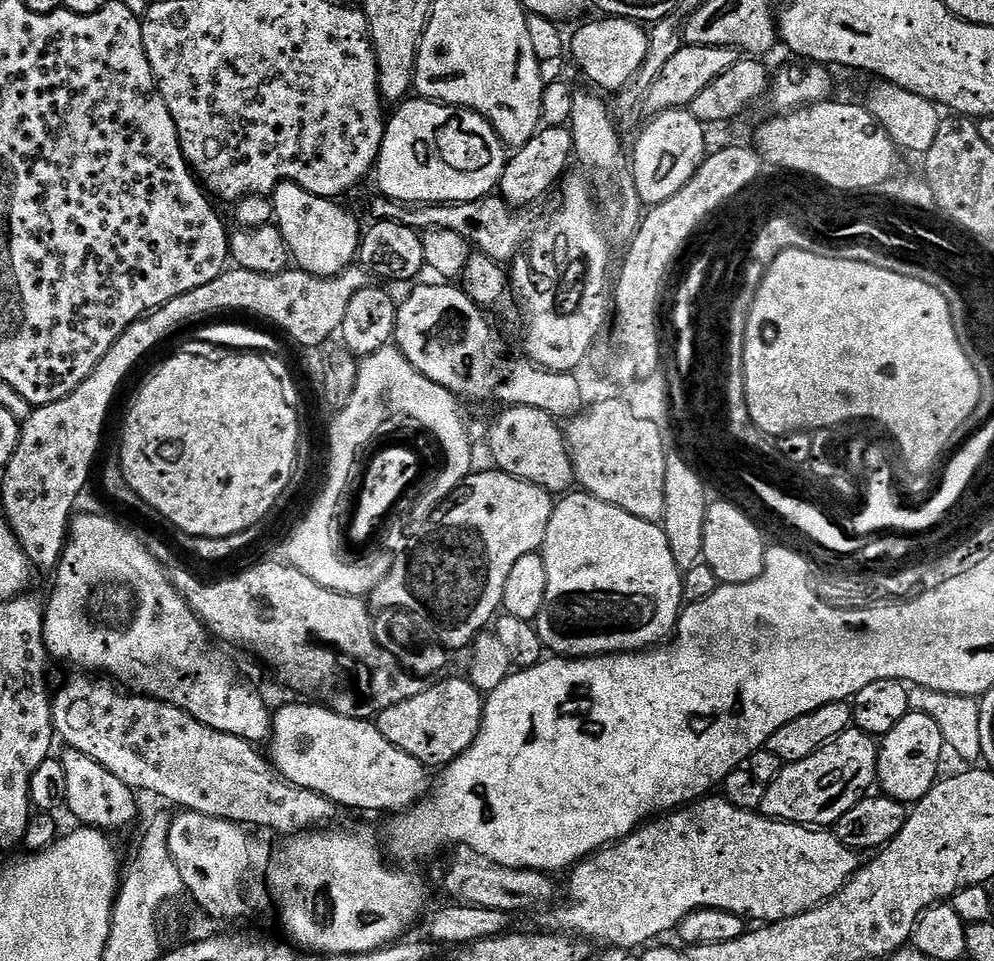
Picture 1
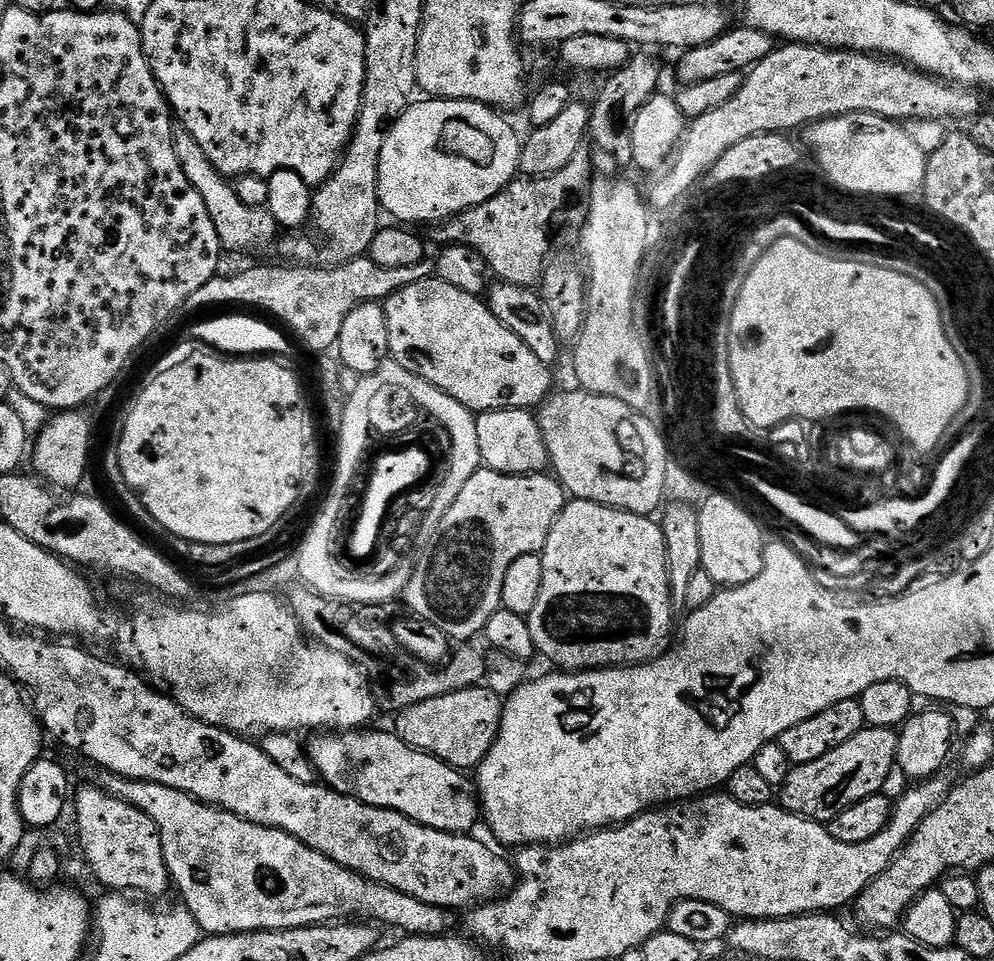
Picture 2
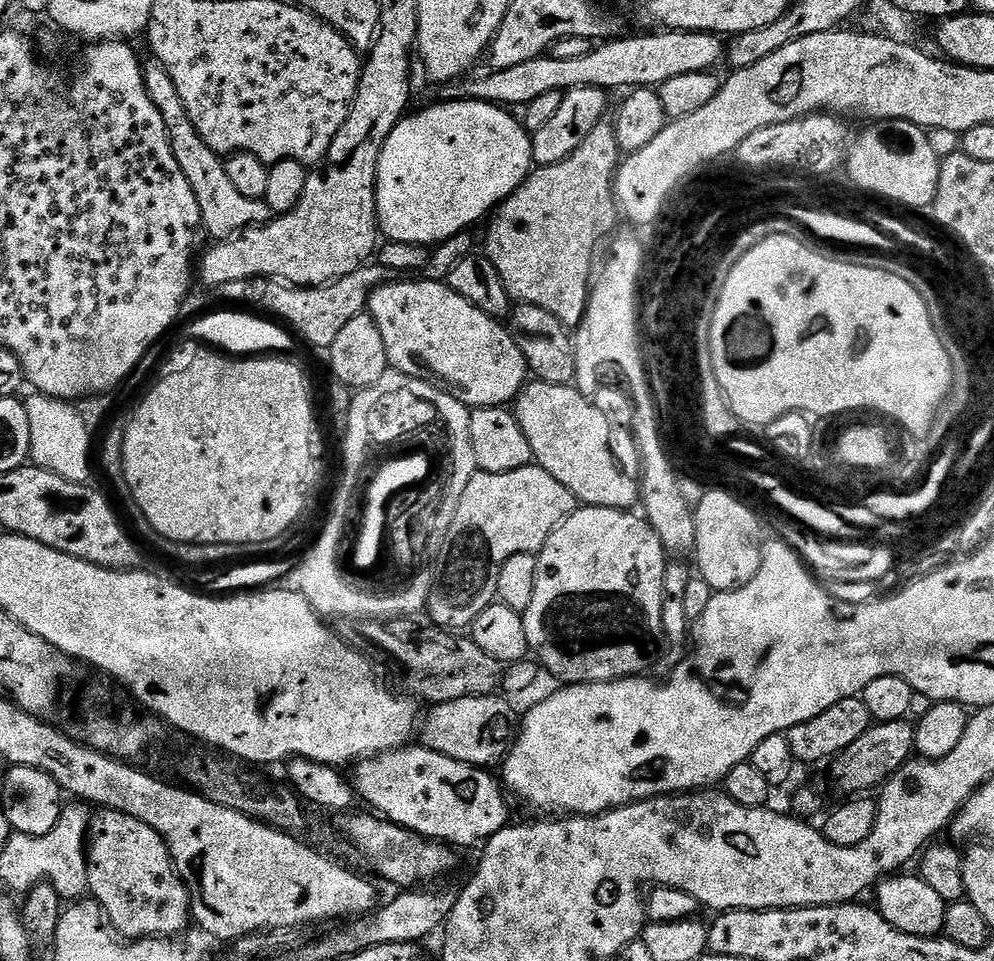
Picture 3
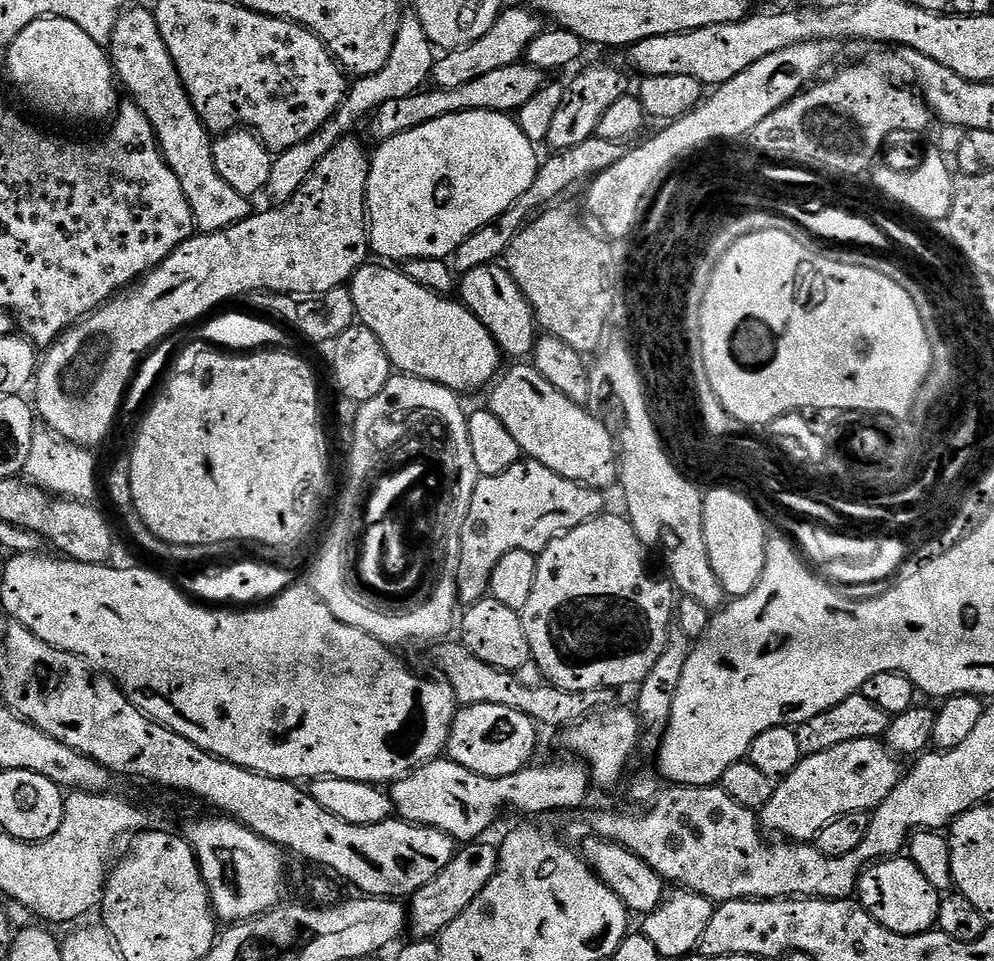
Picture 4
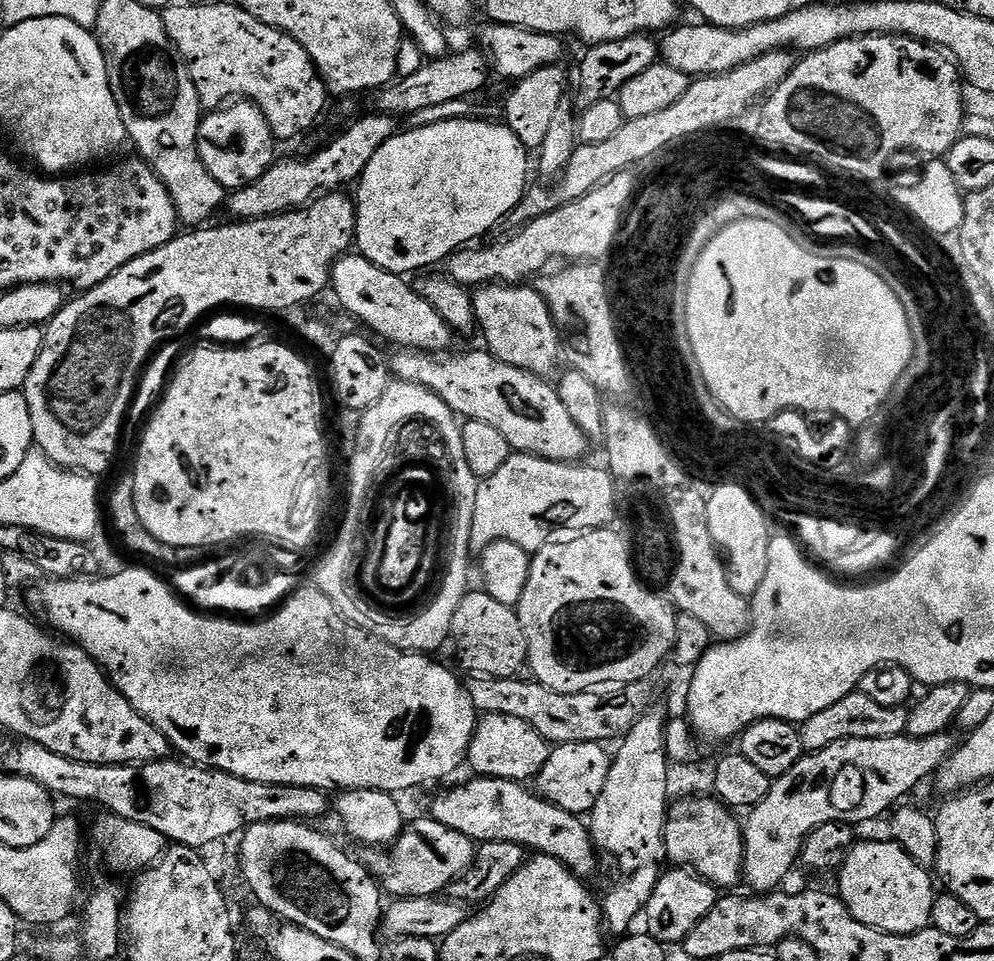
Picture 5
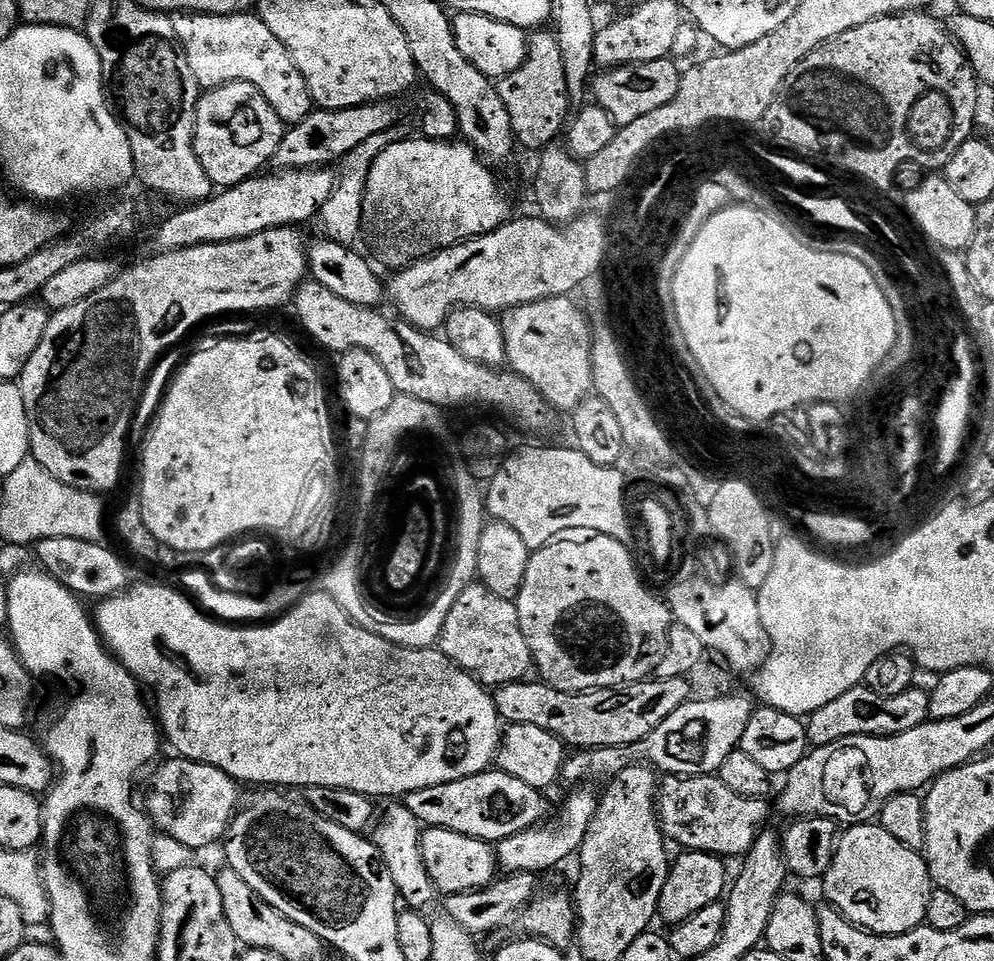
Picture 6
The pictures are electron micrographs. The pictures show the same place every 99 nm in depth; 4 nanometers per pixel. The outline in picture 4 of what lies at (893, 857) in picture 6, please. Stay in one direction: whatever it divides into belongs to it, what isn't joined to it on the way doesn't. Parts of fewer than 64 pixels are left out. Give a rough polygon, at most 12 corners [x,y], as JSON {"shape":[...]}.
{"shape":[[907,858],[860,875],[858,902],[903,936],[936,928],[941,893]]}

